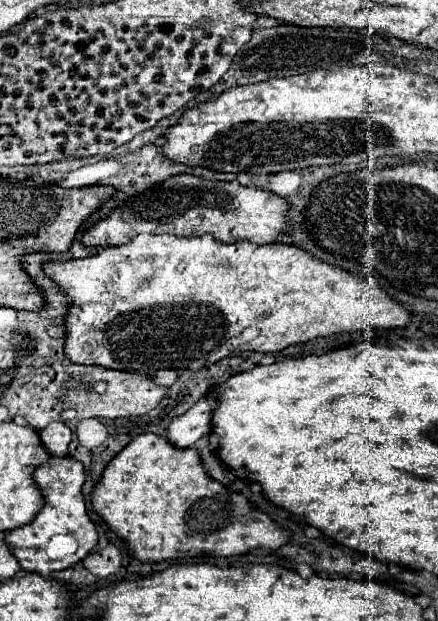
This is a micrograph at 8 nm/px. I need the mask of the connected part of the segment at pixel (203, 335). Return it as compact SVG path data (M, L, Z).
M138 235L130 239L130 243L106 247L98 253L92 253L82 259L70 259L70 261L48 261L42 265L42 271L60 287L62 293L70 297L68 313L64 315L64 329L66 329L66 341L64 341L64 355L78 365L100 365L106 369L118 369L118 371L130 371L130 373L142 373L152 377L160 369L190 369L198 371L202 367L214 365L216 361L230 357L240 351L262 351L262 353L276 353L286 349L288 345L306 343L316 337L328 337L332 333L342 331L360 331L365 329L394 329L401 328L410 323L410 313L388 297L384 289L380 289L374 277L360 278L340 267L332 267L328 263L322 263L308 255L306 251L294 247L294 245L254 245L250 241L236 241L232 245L216 241L212 235L202 237L176 237L176 235Z

